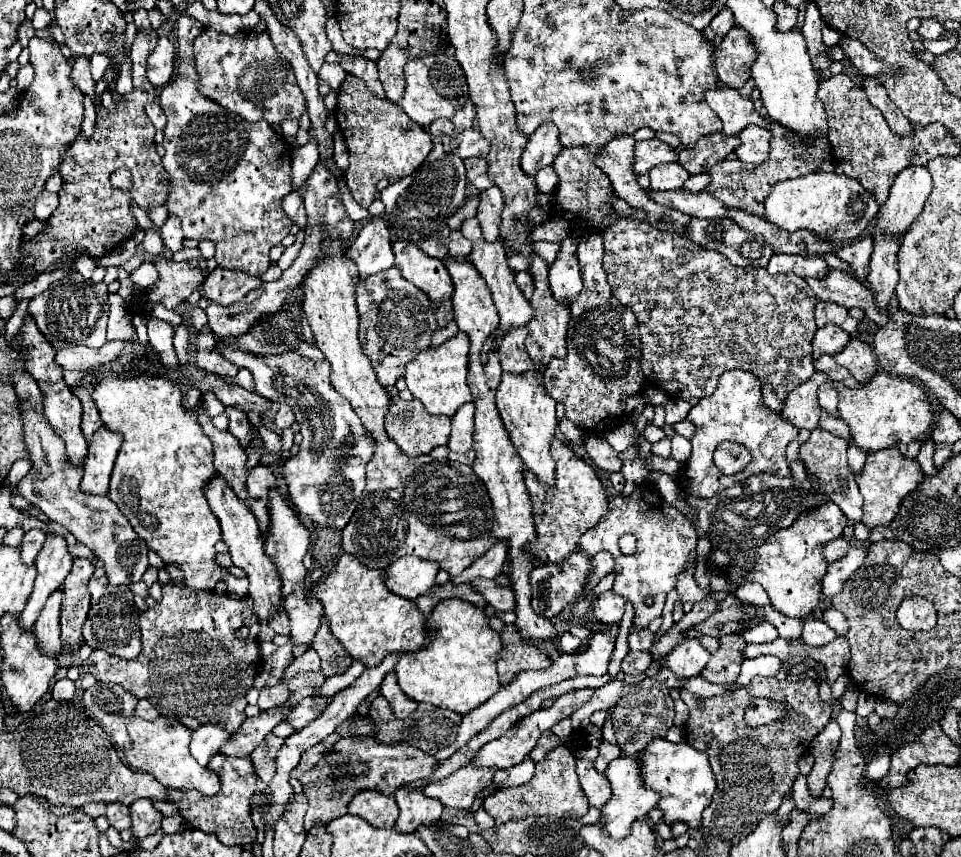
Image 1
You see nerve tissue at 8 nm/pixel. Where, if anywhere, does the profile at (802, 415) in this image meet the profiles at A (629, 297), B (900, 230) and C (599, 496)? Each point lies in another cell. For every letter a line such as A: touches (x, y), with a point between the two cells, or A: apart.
A: touches (794, 389)
B: apart
C: apart

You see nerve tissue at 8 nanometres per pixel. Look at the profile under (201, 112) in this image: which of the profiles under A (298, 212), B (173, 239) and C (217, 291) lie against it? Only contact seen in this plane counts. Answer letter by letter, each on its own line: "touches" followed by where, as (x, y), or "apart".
A: touches (284, 209)
B: touches (180, 224)
C: touches (239, 270)

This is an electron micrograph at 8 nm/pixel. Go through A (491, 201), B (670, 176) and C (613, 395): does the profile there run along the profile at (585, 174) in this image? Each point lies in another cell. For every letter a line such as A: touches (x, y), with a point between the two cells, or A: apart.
A: apart
B: apart
C: touches (588, 234)

